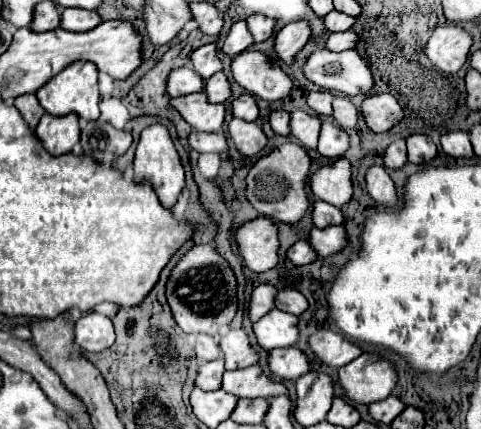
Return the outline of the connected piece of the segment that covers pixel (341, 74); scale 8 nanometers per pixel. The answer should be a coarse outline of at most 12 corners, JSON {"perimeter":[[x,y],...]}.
{"perimeter":[[315,50],[303,74],[323,92],[369,94],[373,78],[357,50]]}

